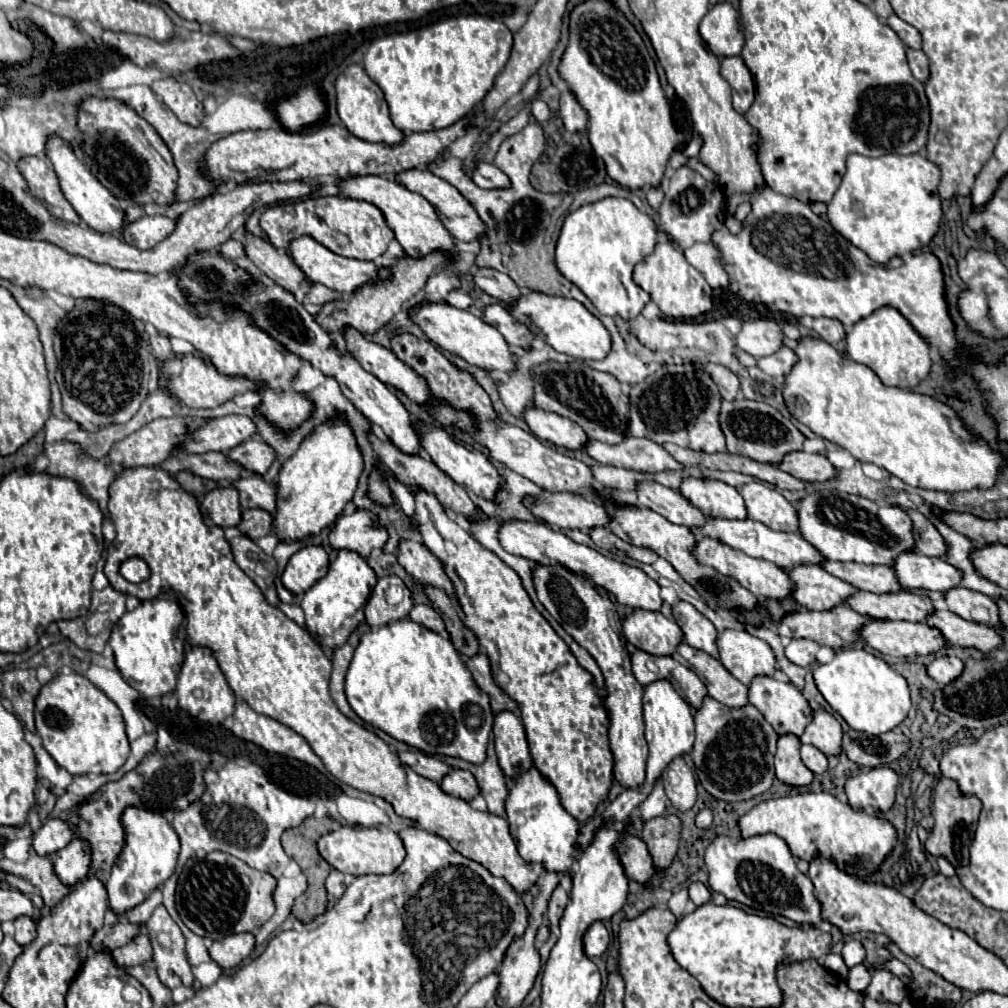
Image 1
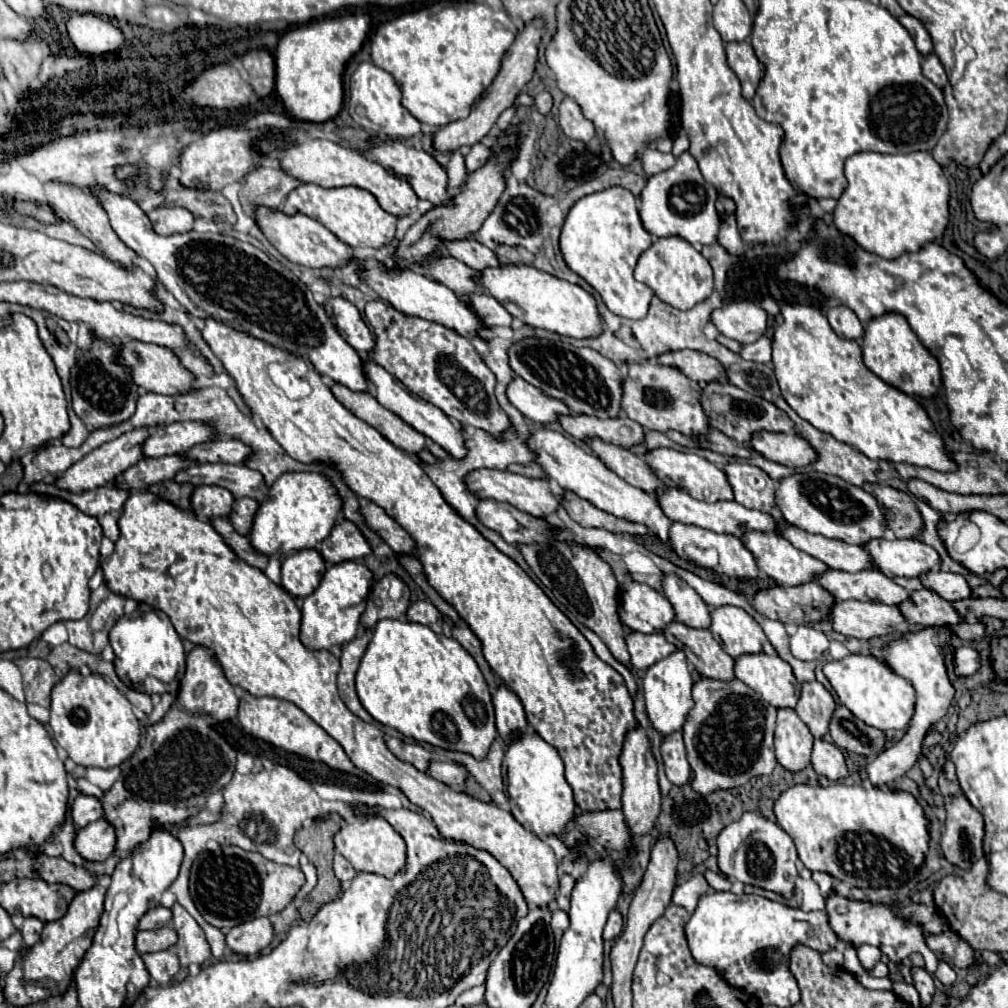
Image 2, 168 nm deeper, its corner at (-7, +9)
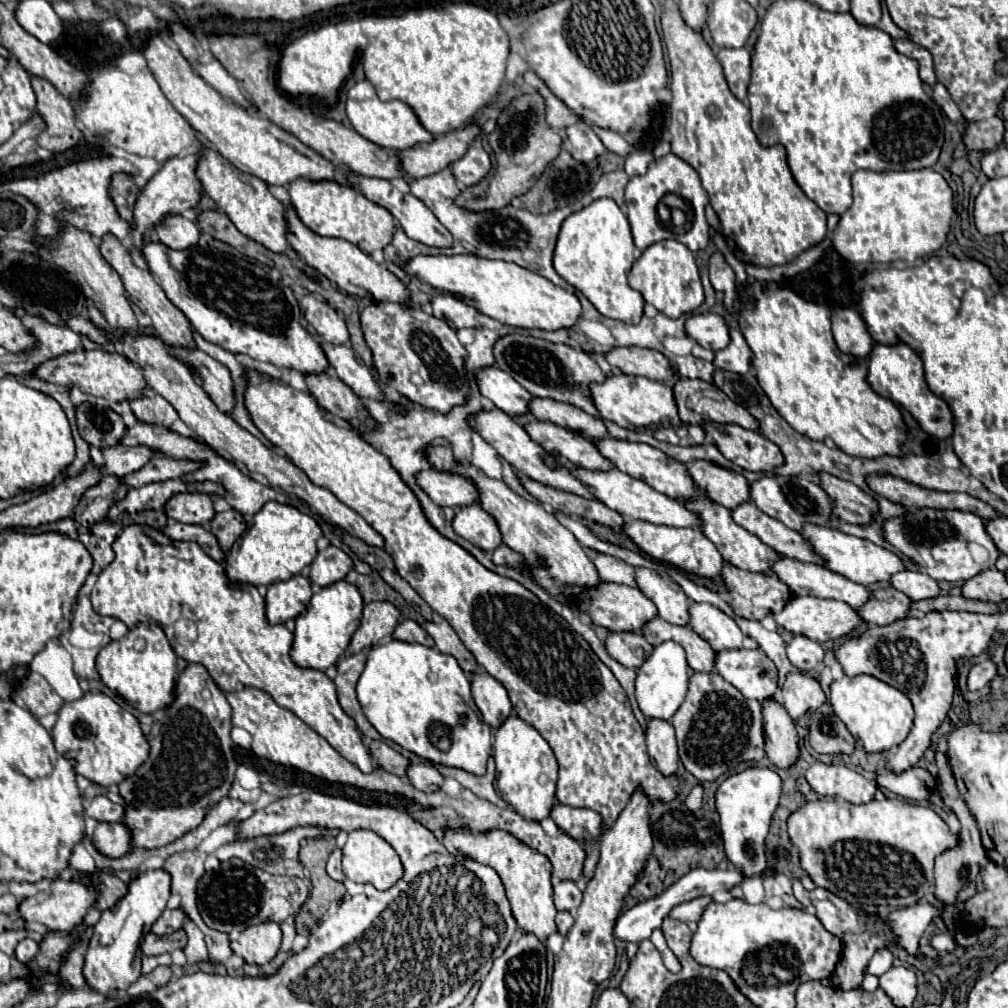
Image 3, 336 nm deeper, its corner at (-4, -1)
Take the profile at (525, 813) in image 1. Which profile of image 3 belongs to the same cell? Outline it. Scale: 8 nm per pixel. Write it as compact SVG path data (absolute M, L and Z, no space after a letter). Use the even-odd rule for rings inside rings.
M510 715L494 729L494 761L498 771L498 793L522 817L542 821L550 815L554 805L558 763L548 741L524 719Z

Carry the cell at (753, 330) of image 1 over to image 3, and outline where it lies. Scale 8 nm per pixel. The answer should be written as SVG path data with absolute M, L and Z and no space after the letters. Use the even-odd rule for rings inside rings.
M714 313L690 315L684 323L684 329L692 341L712 351L720 351L728 345L728 325L720 315Z

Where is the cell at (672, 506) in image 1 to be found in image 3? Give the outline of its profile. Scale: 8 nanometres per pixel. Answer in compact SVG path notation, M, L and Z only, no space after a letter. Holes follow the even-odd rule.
M534 421L534 423L526 423L524 431L542 449L550 453L558 453L570 463L582 465L592 471L608 471L614 467L608 459L604 459L598 453L592 441L588 441L582 433L576 433L572 429L548 421Z

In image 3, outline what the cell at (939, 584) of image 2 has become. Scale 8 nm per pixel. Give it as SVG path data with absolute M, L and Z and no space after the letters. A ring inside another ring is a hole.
M904 569L896 575L892 575L890 585L894 589L902 591L904 595L908 595L912 601L930 599L930 597L936 597L940 593L938 583L930 575L926 575L922 571L910 571L910 569Z

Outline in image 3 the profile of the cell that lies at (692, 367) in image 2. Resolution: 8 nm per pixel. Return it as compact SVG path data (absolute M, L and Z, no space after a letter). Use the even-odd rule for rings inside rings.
M614 347L604 353L604 359L626 375L642 375L654 381L672 383L676 373L672 363L658 351L642 347Z

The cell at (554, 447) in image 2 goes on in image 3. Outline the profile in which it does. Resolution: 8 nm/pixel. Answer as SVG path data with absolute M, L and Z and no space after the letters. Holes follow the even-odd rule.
M482 409L482 411L478 411L478 413L474 413L474 415L468 417L468 425L470 425L488 445L492 445L492 447L498 451L498 455L500 455L502 459L506 459L518 473L524 473L524 475L528 475L528 477L532 477L532 479L536 479L536 481L540 481L540 483L544 483L544 485L552 485L552 487L556 487L556 489L570 491L570 493L576 493L576 495L580 495L580 497L592 499L590 491L588 491L578 479L574 479L574 477L570 475L570 469L568 469L566 465L556 467L556 469L548 467L548 465L542 461L542 459L544 459L544 457L542 457L542 455L544 455L544 449L542 449L540 445L536 445L536 443L528 437L528 433L526 433L518 423L514 423L514 419L508 417L504 411L500 411L500 409Z

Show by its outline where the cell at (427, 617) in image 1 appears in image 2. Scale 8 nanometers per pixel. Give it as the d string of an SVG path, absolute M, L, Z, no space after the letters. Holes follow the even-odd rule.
M415 601L407 609L407 619L415 621L415 623L423 623L423 625L431 627L435 633L441 633L443 617L441 617L439 609L435 609L435 605L431 605L431 601Z

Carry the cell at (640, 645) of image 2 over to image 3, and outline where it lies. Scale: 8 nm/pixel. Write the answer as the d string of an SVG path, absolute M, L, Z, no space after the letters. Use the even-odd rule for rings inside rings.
M634 631L610 633L606 639L606 651L612 659L622 663L628 669L638 669L644 659L652 653L652 645Z

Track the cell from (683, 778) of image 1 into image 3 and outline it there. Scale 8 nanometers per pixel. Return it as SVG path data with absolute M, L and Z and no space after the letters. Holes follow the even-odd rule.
M646 719L646 745L648 755L656 761L662 775L672 775L678 771L678 749L674 727L666 719Z

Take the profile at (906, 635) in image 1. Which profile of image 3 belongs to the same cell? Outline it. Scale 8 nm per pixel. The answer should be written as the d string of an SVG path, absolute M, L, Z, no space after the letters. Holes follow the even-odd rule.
M796 595L788 599L788 603L784 605L784 609L780 613L772 613L772 617L778 623L778 627L792 631L794 635L806 635L806 637L820 641L820 643L844 637L862 623L858 613L842 601L820 599L820 597L796 597Z

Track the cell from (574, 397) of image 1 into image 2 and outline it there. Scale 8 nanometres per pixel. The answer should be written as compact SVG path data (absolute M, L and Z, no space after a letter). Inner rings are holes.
M523 339L509 349L511 369L527 383L543 389L549 397L561 399L573 413L587 413L591 417L619 417L623 399L623 375L617 365L593 349L579 349L567 341Z

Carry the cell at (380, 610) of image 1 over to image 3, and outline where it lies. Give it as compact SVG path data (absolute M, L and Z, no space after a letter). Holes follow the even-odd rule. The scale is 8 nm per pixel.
M376 601L376 603L368 603L364 607L364 615L360 621L360 627L356 629L350 645L348 645L348 653L360 653L366 647L378 645L380 641L388 639L394 631L394 627L398 625L398 609L388 603L388 601Z

